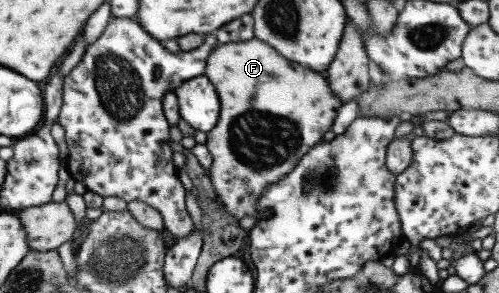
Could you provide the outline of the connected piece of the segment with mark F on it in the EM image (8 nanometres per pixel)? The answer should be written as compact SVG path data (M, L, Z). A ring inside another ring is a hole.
M254 37L217 44L206 59L203 75L214 85L219 100L217 121L206 133L204 144L212 159L207 175L216 201L236 220L246 216L254 218L254 205L260 193L288 174L302 154L323 140L322 134L330 130L341 102L328 86L324 73L284 60L276 50Z

